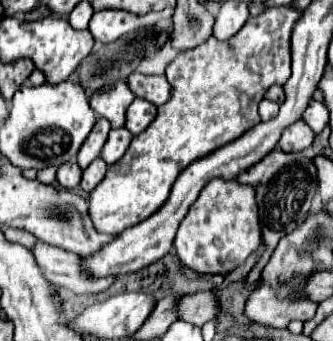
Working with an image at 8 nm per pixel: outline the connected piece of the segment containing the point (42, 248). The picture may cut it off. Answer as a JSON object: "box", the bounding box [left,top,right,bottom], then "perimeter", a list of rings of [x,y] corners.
{"box":[32,241,114,295],"perimeter":[[[38,241],[34,245],[32,253],[34,253],[34,259],[36,259],[38,267],[42,269],[44,277],[50,283],[54,283],[56,287],[66,287],[72,293],[96,295],[100,291],[106,291],[114,283],[114,277],[108,277],[108,279],[88,277],[80,267],[82,259],[64,249]]]}

